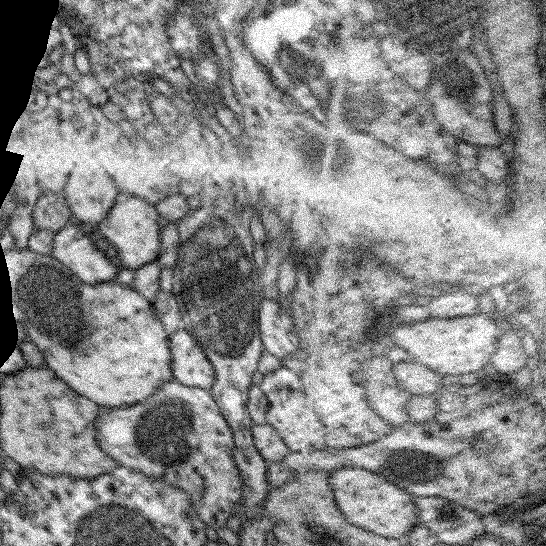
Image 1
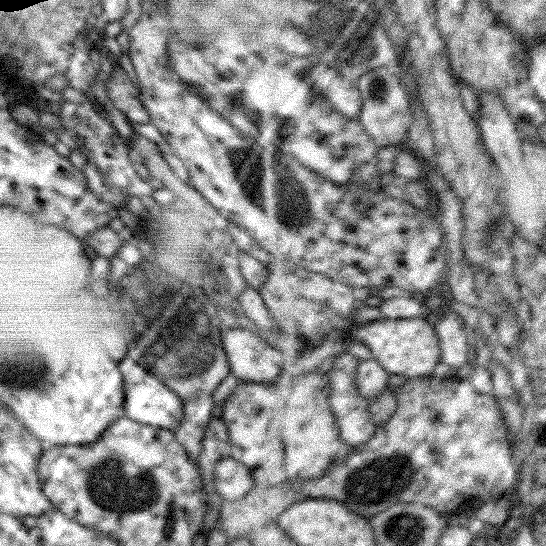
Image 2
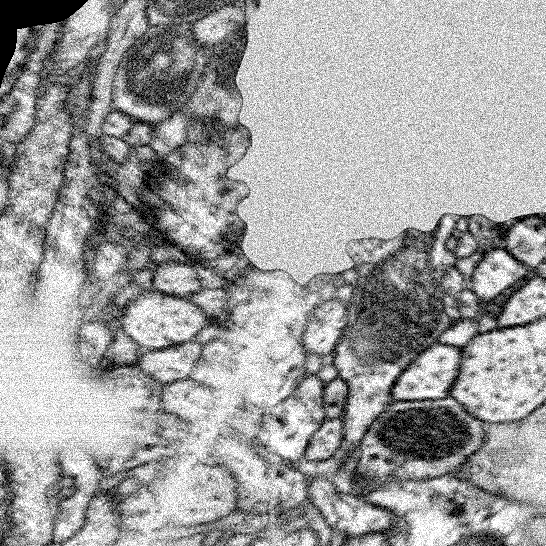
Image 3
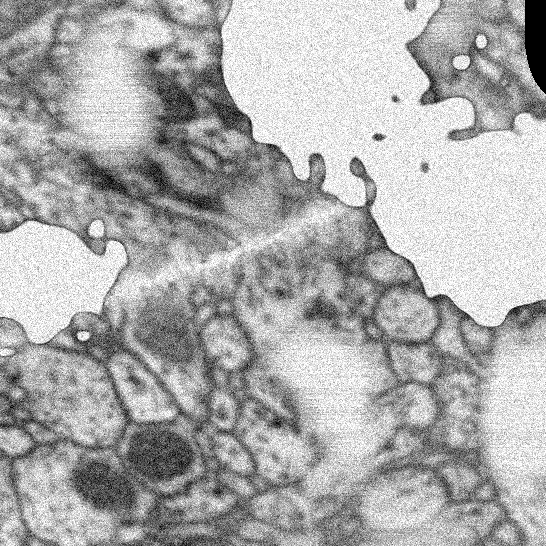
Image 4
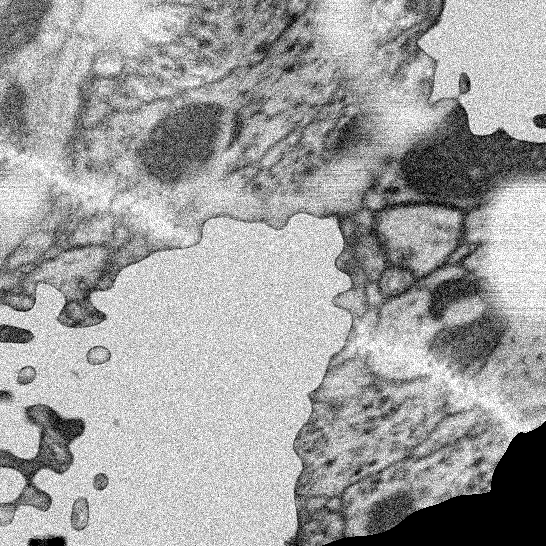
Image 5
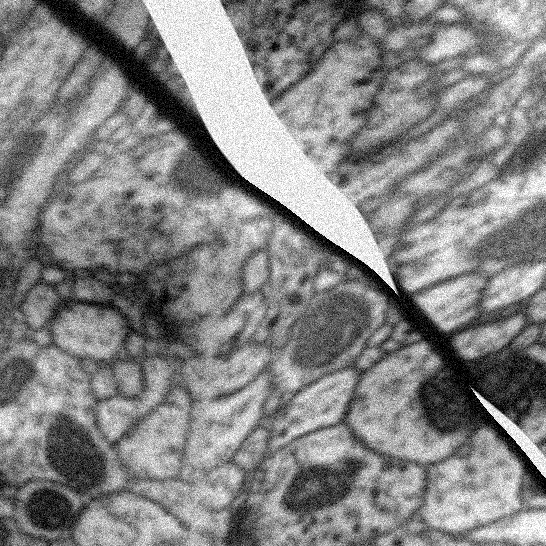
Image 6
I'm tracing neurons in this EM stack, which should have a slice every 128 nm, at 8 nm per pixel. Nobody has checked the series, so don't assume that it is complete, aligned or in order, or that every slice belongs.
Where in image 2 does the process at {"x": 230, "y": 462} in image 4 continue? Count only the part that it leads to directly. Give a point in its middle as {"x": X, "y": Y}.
{"x": 233, "y": 482}

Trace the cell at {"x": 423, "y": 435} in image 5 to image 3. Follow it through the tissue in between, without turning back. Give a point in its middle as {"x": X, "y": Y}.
{"x": 423, "y": 440}

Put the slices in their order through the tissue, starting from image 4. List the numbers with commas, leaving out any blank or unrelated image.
4, 3, 1, 2, 6, 5

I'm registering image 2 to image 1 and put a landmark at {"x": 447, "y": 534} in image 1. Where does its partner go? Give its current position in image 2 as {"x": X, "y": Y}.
{"x": 405, "y": 545}

